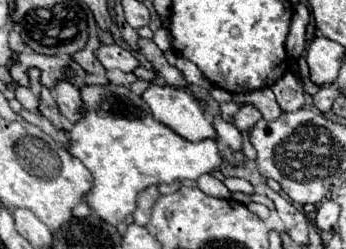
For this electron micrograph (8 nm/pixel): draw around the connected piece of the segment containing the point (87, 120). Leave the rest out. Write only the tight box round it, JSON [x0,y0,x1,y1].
[67,82,221,226]

